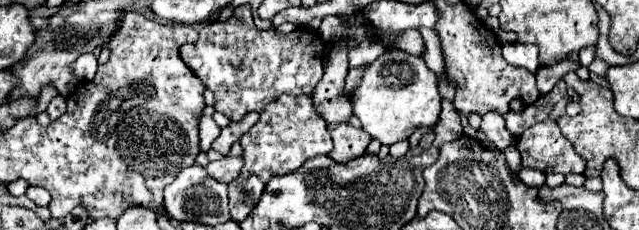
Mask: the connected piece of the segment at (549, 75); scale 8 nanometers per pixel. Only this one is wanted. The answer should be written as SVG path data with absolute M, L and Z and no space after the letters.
M566 59L566 61L560 61L560 63L552 65L552 67L542 67L542 69L538 69L538 73L536 73L538 91L540 91L542 95L546 95L546 93L556 85L558 79L562 79L568 71L576 71L578 67L580 67L578 63Z

